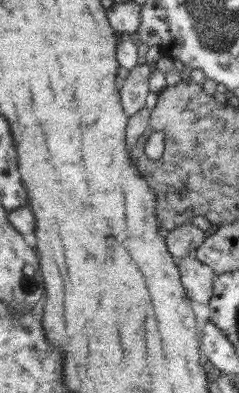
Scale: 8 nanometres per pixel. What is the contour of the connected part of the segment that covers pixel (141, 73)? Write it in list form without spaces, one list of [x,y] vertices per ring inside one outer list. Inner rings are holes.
[[[148,63],[136,64],[128,70],[122,87],[118,90],[123,112],[129,118],[144,108],[144,99],[148,91],[147,79],[150,75]]]

